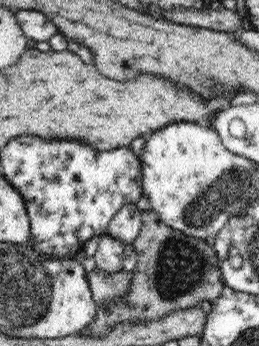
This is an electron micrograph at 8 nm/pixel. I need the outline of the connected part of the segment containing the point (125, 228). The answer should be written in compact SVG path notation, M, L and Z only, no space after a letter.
M125 204L109 222L106 235L115 238L122 244L133 246L134 240L141 232L143 225L142 211L135 204Z

